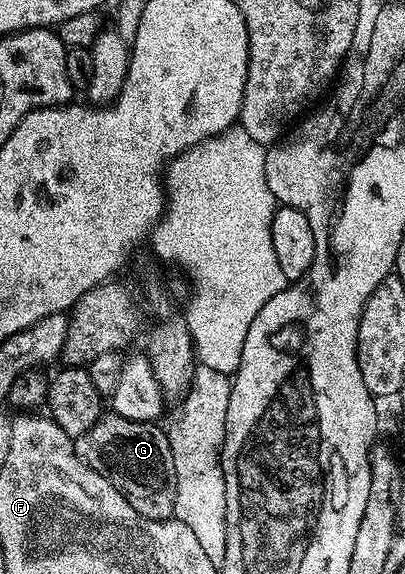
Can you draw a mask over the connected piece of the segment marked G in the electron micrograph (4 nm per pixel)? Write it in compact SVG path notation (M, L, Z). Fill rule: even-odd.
M103 414L85 434L74 437L73 443L77 458L108 480L137 514L150 520L170 520L175 514L177 474L173 474L169 438L159 427L158 423L142 424L114 414Z

